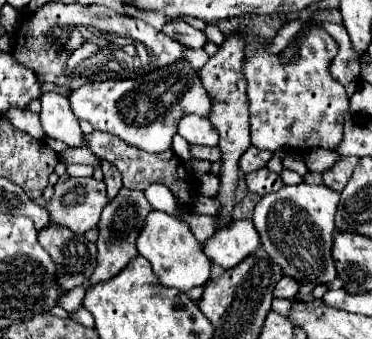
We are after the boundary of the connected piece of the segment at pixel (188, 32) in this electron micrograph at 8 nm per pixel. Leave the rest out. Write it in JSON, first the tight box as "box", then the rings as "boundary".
{"box":[162,20,208,48],"boundary":[[[172,20],[172,22],[168,22],[168,24],[162,28],[162,32],[164,32],[166,36],[174,38],[176,42],[180,42],[180,44],[186,46],[186,48],[202,48],[202,46],[208,42],[206,36],[204,36],[204,32],[196,30],[194,26],[186,24],[184,20]]]}

